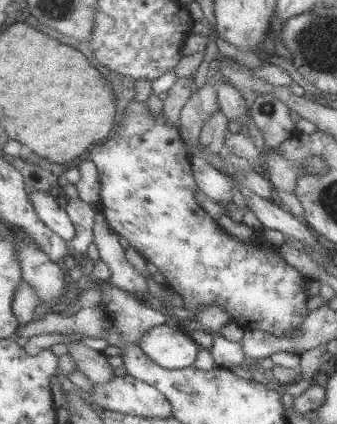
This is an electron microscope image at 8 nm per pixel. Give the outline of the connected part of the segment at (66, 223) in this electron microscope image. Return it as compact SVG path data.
M28 189L31 202L38 212L40 219L51 227L58 235L61 235L69 242L76 237L76 227L72 219L68 217L66 209L58 205L58 201L53 196L53 192Z

